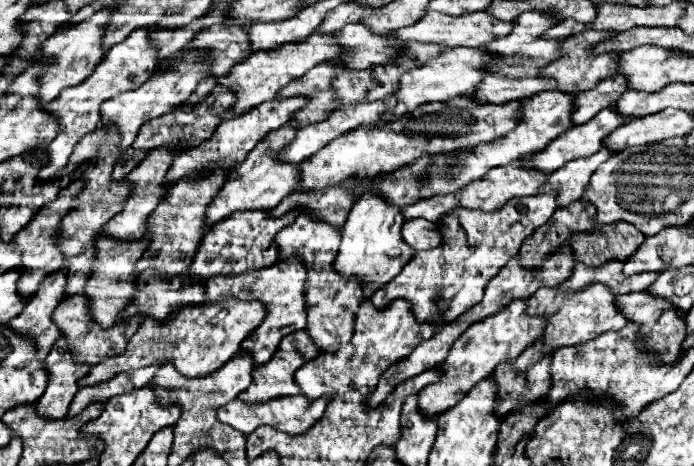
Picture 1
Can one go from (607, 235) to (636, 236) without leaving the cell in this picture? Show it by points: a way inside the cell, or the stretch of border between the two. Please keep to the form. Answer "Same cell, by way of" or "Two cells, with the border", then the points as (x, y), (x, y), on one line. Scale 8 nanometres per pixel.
Same cell, by way of (622, 243)

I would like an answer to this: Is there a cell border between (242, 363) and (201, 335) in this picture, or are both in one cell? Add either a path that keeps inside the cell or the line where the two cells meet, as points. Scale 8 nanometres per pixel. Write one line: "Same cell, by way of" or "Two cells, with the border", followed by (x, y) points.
Two cells, with the border (193, 378), (205, 377), (208, 374), (215, 373), (216, 370), (219, 370), (226, 362), (229, 362), (236, 354), (239, 354), (241, 350)

